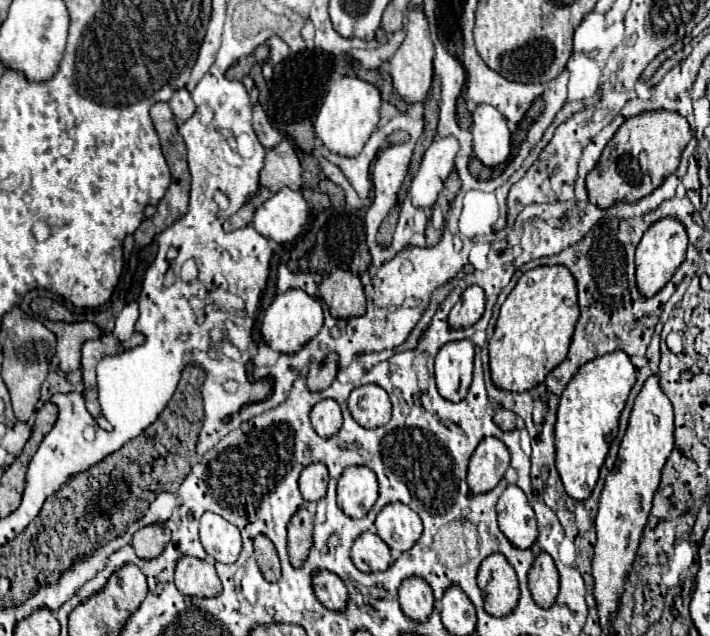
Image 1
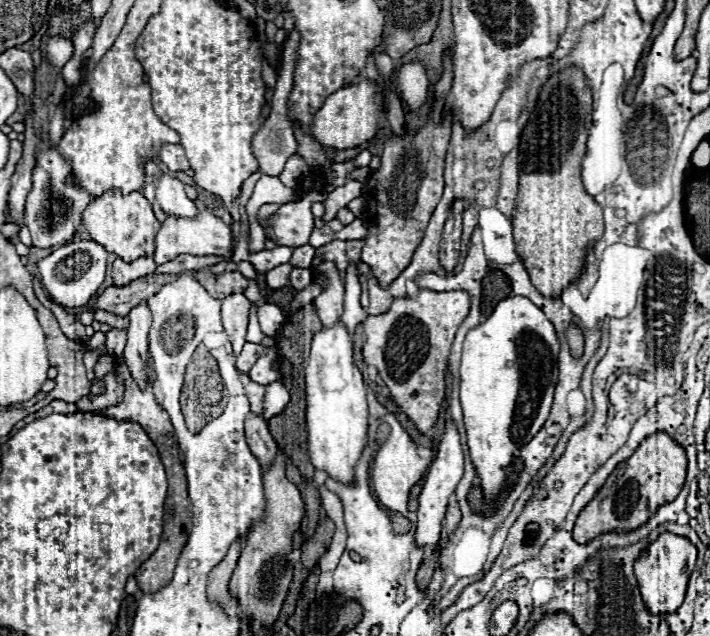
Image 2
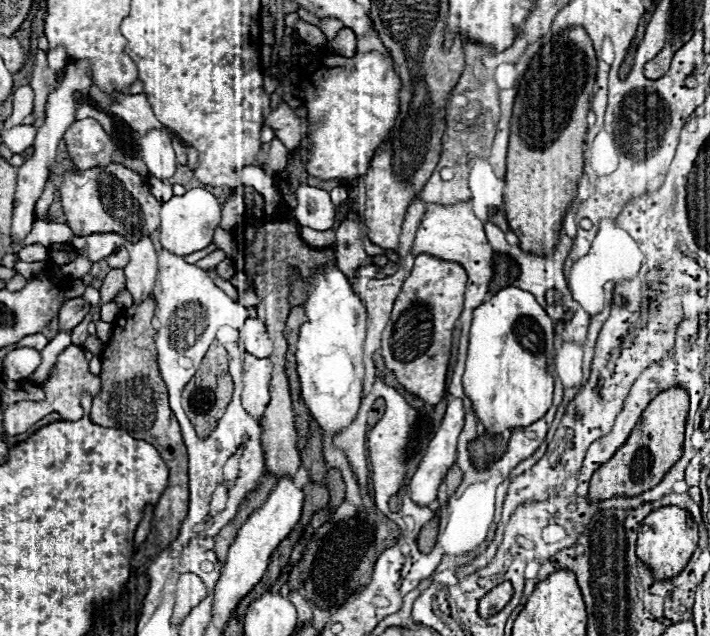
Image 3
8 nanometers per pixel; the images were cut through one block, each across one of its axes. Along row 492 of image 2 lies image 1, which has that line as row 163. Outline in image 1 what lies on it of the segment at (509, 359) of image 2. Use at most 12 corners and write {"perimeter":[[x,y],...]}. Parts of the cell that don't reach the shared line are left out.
{"perimeter":[[488,104],[472,112],[474,152],[486,166],[510,154],[506,118]]}

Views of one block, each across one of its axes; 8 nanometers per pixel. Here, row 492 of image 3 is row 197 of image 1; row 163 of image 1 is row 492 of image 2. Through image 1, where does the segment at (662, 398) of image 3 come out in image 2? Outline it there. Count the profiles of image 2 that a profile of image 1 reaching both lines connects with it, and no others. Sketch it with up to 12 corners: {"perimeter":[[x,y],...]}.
{"perimeter":[[648,436],[580,512],[574,540],[644,526],[680,494],[686,452]]}

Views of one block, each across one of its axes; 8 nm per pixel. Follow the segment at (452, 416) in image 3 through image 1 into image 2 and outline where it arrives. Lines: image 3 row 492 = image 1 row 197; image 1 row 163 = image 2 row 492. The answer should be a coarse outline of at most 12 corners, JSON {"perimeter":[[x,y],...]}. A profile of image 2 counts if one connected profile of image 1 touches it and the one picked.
{"perimeter":[[448,420],[418,496],[414,544],[436,550],[464,454]]}

